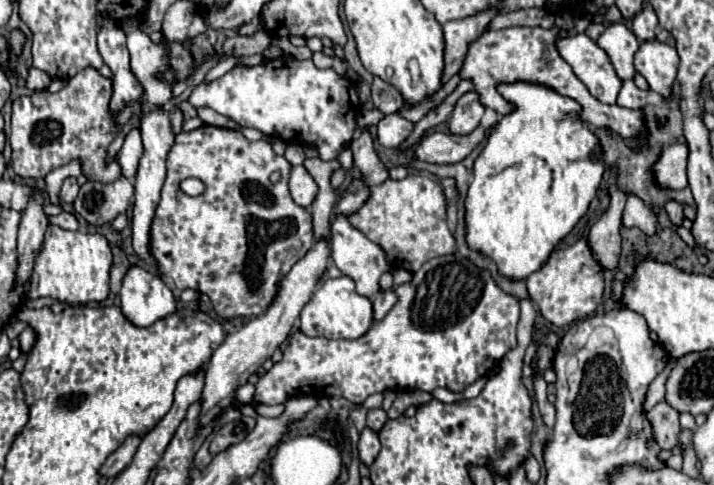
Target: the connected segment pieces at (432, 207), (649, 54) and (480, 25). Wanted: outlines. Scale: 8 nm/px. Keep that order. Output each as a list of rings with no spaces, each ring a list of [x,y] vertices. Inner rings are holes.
[[[416,174],[416,176],[406,176],[404,180],[386,180],[384,184],[372,186],[368,202],[354,212],[348,220],[354,228],[358,228],[362,234],[366,234],[372,242],[376,242],[384,252],[388,262],[394,268],[404,268],[410,272],[418,272],[424,262],[436,256],[446,256],[454,252],[454,236],[448,230],[446,222],[446,202],[444,202],[444,192],[442,186],[434,180],[430,174]]]
[[[658,40],[642,42],[634,58],[634,66],[646,78],[646,82],[650,84],[650,90],[662,94],[664,98],[672,96],[678,64],[680,64],[680,58],[676,48],[662,44]]]
[[[486,8],[474,16],[450,20],[444,24],[444,40],[446,40],[444,82],[450,80],[450,76],[454,76],[456,72],[460,72],[462,62],[468,54],[468,46],[474,40],[478,40],[486,30],[490,30],[490,22],[496,14],[498,14],[496,8]]]

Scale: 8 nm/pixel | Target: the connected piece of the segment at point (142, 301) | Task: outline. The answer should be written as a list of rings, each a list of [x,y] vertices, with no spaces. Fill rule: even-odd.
[[[132,266],[120,288],[120,308],[134,326],[152,326],[176,310],[172,290],[140,266]]]

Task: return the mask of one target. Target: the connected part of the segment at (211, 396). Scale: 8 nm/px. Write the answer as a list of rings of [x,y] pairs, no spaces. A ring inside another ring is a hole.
[[[320,238],[306,252],[306,256],[300,258],[292,266],[292,270],[278,282],[278,292],[276,292],[274,300],[270,302],[270,306],[266,308],[266,312],[262,316],[250,318],[238,330],[226,334],[224,342],[214,350],[208,366],[206,366],[206,384],[204,384],[204,392],[202,392],[202,414],[200,414],[202,424],[212,422],[220,414],[220,410],[232,406],[232,400],[236,398],[236,388],[246,384],[248,376],[258,372],[258,368],[264,364],[264,360],[270,358],[274,354],[274,350],[288,338],[302,308],[310,302],[316,286],[322,282],[328,262],[330,262],[330,238]]]

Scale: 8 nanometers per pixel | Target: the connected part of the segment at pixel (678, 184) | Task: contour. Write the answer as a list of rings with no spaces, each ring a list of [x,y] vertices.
[[[670,144],[660,152],[658,160],[652,166],[654,182],[660,188],[668,190],[682,190],[688,186],[686,180],[686,146],[684,144]]]

